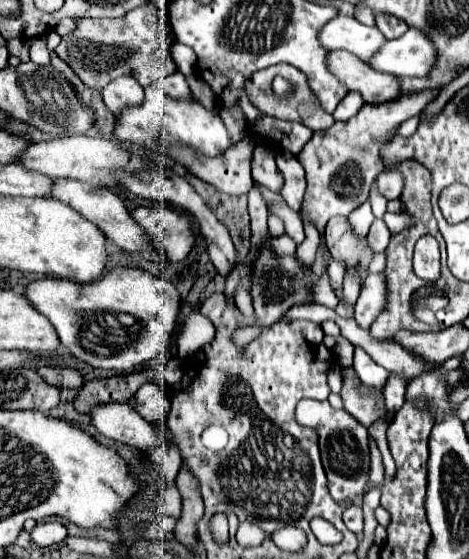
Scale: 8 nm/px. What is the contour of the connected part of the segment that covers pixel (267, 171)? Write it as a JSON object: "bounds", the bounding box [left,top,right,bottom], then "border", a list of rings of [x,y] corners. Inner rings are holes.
{"bounds":[253,146,285,190],"border":[[[257,146],[253,152],[253,180],[263,184],[269,190],[281,190],[285,180],[275,164],[275,156],[271,150]]]}

